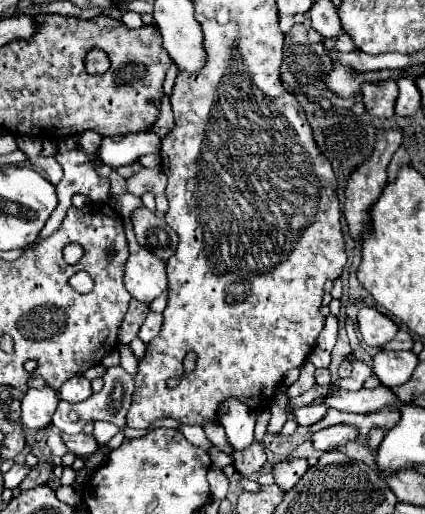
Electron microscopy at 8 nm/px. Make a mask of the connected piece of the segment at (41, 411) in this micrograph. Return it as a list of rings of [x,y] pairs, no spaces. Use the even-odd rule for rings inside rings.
[[[50,385],[42,389],[28,389],[22,397],[22,425],[30,429],[48,427],[58,409],[58,403],[58,391]]]

